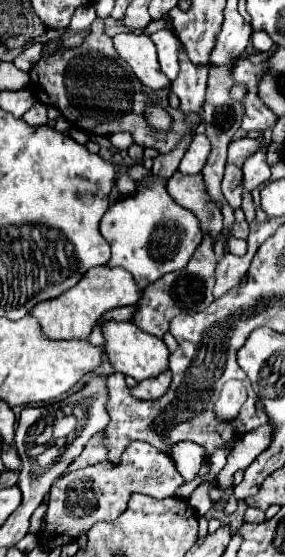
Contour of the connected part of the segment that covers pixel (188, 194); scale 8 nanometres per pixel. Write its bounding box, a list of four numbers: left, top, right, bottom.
[168,172,248,252]

